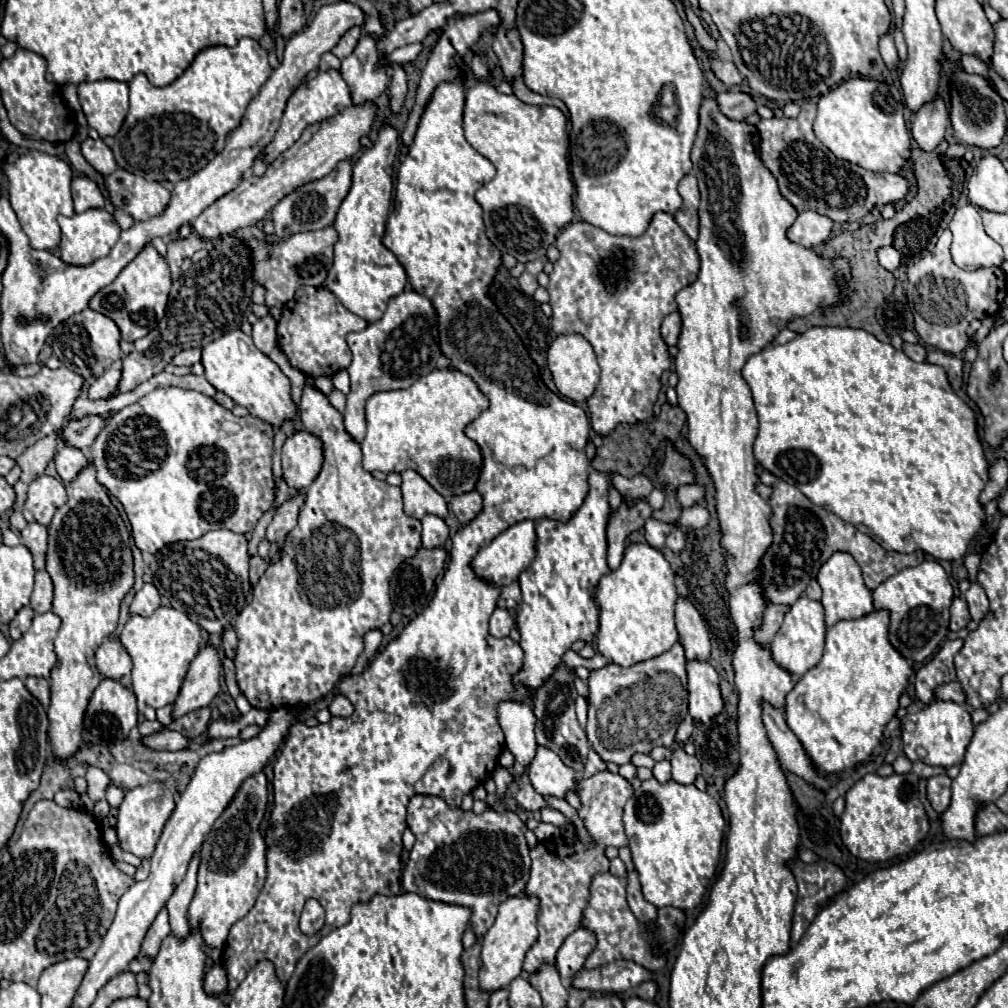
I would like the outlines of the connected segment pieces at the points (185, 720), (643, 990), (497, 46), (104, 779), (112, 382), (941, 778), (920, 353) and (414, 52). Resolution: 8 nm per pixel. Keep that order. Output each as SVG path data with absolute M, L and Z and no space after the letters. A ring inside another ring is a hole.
M202 707L202 709L196 709L196 711L176 719L176 721L172 721L168 725L168 729L178 731L178 733L182 733L188 739L196 739L196 737L200 737L206 731L208 721L210 721L210 709Z
M646 981L646 983L640 983L634 993L636 993L640 999L644 999L644 1001L646 1001L646 999L652 1001L654 995L656 995L656 989L658 989L658 987L656 987L654 981Z
M498 27L492 49L500 59L500 67L508 83L512 83L516 77L522 75L522 41L516 29Z
M90 767L88 773L86 773L86 781L88 781L88 797L96 803L100 799L104 799L104 791L106 791L106 785L110 783L108 775L98 769L98 767Z
M112 367L112 369L106 369L88 389L88 399L102 399L102 397L110 397L116 387L118 387L118 381L120 381L120 369Z
M936 775L936 777L928 779L928 785L926 785L928 801L932 803L932 807L938 813L944 813L946 807L950 805L950 793L952 793L950 783L952 783L952 779L948 775Z
M904 343L902 351L912 359L912 361L926 361L926 347L924 345L912 345L912 343Z
M412 43L412 45L406 45L406 47L400 47L400 49L396 49L396 51L392 51L390 53L390 61L396 61L396 63L412 63L416 57L418 57L418 53L422 51L422 43Z

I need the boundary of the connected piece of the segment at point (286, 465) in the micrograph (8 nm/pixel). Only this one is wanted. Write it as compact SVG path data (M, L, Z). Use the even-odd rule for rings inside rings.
M294 431L282 447L282 471L290 487L306 489L322 467L322 441L310 431Z

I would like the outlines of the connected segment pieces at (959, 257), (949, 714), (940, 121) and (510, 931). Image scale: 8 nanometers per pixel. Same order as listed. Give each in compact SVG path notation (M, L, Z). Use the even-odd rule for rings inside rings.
M974 205L958 207L952 221L952 259L960 269L974 271L980 267L998 267L1004 261L1002 247L986 235Z
M936 699L926 709L902 717L902 751L910 761L922 759L928 765L942 765L942 767L960 765L964 761L964 753L972 735L974 735L974 725L968 709L952 701ZM920 749L926 751L926 757L918 755Z
M934 97L932 103L926 103L912 121L912 139L922 151L934 151L944 139L948 125L948 109L940 97Z
M524 893L518 897L508 897L504 903L500 903L498 915L494 925L488 929L488 933L482 939L482 967L478 973L478 983L480 989L486 993L498 991L508 987L516 975L522 975L522 963L526 957L526 951L536 943L536 915L538 915L538 903L532 897L526 897Z

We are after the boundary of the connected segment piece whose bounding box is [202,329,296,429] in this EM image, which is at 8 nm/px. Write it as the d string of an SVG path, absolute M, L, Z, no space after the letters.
M234 329L220 339L208 343L202 349L202 365L206 379L218 389L224 391L228 397L250 411L250 415L264 419L274 429L278 429L286 419L296 415L296 405L290 397L290 381L280 371L280 367L266 357L262 351L256 349L252 337L240 329Z

